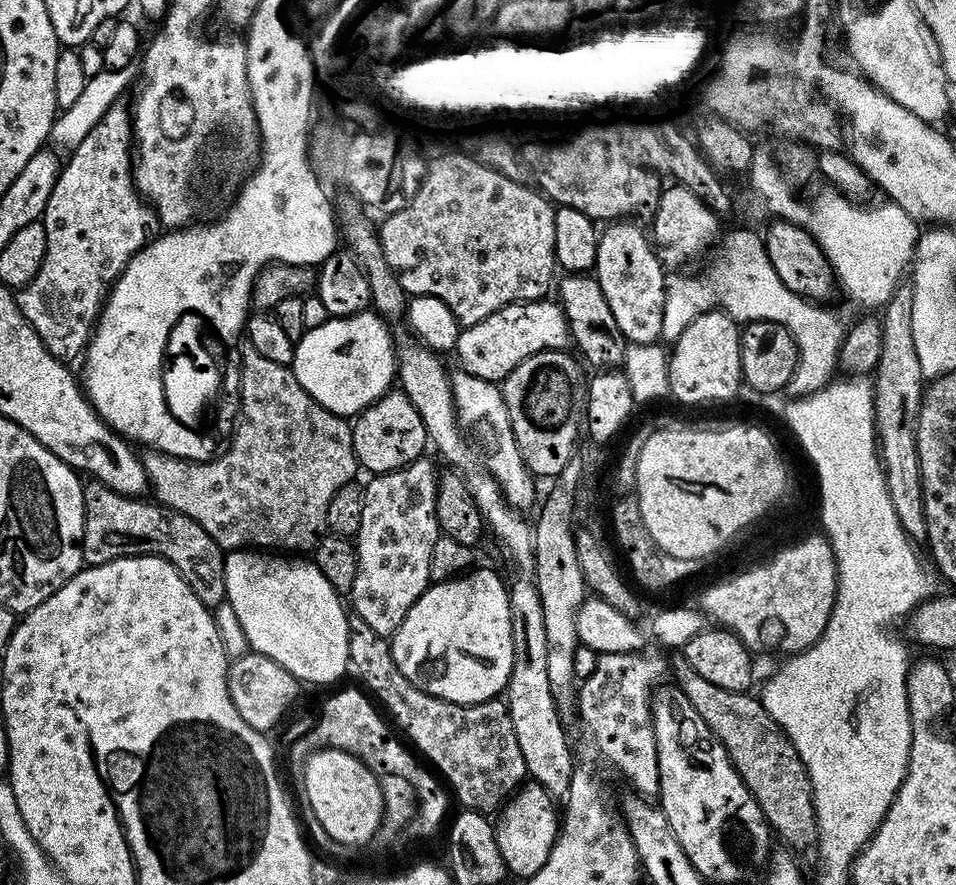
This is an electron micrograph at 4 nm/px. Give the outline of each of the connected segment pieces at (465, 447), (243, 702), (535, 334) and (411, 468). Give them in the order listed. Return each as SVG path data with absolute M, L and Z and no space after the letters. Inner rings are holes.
M408 344L398 352L398 384L406 394L406 398L410 398L410 402L414 402L414 410L418 410L418 414L422 418L422 422L426 426L426 434L428 435L431 447L437 448L440 451L442 459L448 463L455 471L459 472L464 480L464 485L468 490L471 503L478 506L478 510L482 514L485 525L490 532L500 539L500 544L506 551L512 555L512 560L521 568L525 574L531 573L533 566L532 558L532 534L534 531L533 525L528 524L524 520L520 520L521 513L517 509L508 505L508 499L504 496L504 491L500 489L500 484L497 480L488 473L484 466L484 461L474 451L473 445L466 439L465 433L460 427L460 420L456 417L456 403L454 402L454 394L452 393L452 378L449 369L444 369L444 364L439 355L433 349L427 346L419 346Z
M249 650L243 656L235 657L228 666L228 689L238 714L254 730L265 734L288 712L288 707L300 696L302 684L286 669L262 654Z
M545 298L543 300L526 300L519 304L507 304L502 310L482 318L482 322L461 327L454 349L454 355L460 359L459 367L483 380L503 382L526 358L539 352L567 349L569 347L567 344L570 344L568 318L559 303L552 301L551 304L550 301L551 299Z
M421 458L412 464L407 464L405 468L373 475L369 480L372 481L363 485L362 526L357 530L354 537L356 557L358 558L358 574L354 574L354 586L350 593L350 599L352 599L351 611L360 616L362 622L366 622L366 626L370 630L374 630L378 635L385 638L391 638L398 630L398 626L402 626L406 614L410 614L410 606L414 606L414 602L418 602L418 598L429 591L427 588L428 586L430 587L431 581L431 555L434 551L435 543L442 537L442 520L436 517L436 512L438 513L438 471L436 472L435 466L428 461L428 458Z

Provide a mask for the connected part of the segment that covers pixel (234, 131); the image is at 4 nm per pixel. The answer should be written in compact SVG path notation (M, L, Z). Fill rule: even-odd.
M188 20L159 21L160 29L152 41L147 41L142 52L142 79L139 81L140 93L136 96L136 109L131 109L132 135L134 137L134 183L136 191L140 193L155 212L156 219L168 230L186 228L197 222L208 222L219 217L227 205L236 198L236 193L244 185L245 180L252 175L260 159L260 127L256 125L254 102L250 94L250 82L246 72L245 41L240 40L211 40L207 35L201 39L192 36L192 28L188 28Z

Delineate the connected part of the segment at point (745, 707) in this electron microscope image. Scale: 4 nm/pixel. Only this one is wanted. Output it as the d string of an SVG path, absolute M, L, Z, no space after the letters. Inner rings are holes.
M682 654L670 660L670 670L674 672L673 680L680 692L686 694L694 710L698 711L702 720L706 722L711 732L724 744L728 757L735 769L738 770L744 784L751 791L752 796L759 804L763 816L766 817L769 827L775 835L786 842L784 843L795 853L806 851L819 839L819 828L816 824L816 810L813 806L812 783L809 780L808 771L802 762L797 748L793 746L791 735L783 728L783 725L764 708L764 704L752 694L723 690L712 682L702 678L693 667L686 662Z

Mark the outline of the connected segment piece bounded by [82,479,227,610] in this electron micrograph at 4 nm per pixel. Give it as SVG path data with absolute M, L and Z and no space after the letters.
M89 479L84 484L84 538L82 547L84 549L84 564L91 566L94 564L105 564L111 560L117 560L123 556L161 556L166 562L170 562L178 570L178 574L190 586L190 590L194 590L194 594L205 604L209 610L215 610L225 603L226 590L226 574L224 573L225 549L218 546L218 542L214 542L214 538L210 538L210 534L206 534L206 530L202 530L202 526L198 526L198 522L194 522L194 518L186 518L186 514L175 512L173 508L166 508L159 502L153 502L148 498L133 498L131 496L123 496L114 490L110 490L110 486L106 486L98 480Z

